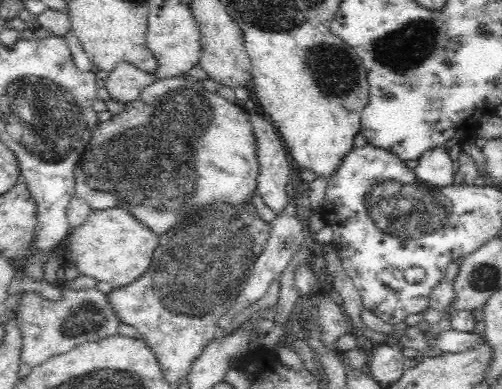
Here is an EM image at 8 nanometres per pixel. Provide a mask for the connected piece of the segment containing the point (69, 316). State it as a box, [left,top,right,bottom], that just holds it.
[18,288,120,371]

